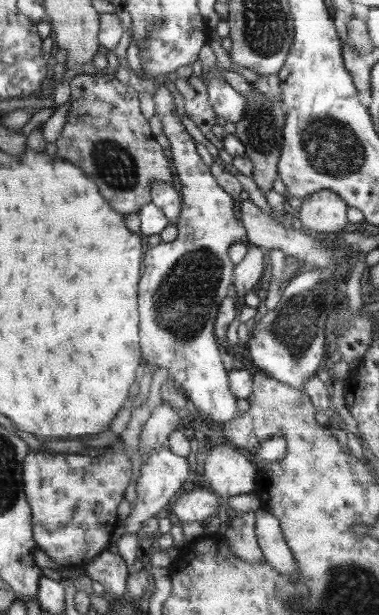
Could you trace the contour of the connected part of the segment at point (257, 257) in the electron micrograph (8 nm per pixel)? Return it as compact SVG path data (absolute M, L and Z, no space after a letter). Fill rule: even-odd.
M248 243L246 256L236 265L236 282L233 295L240 301L240 310L245 305L244 298L250 290L256 290L259 283L267 277L266 253L260 247Z

